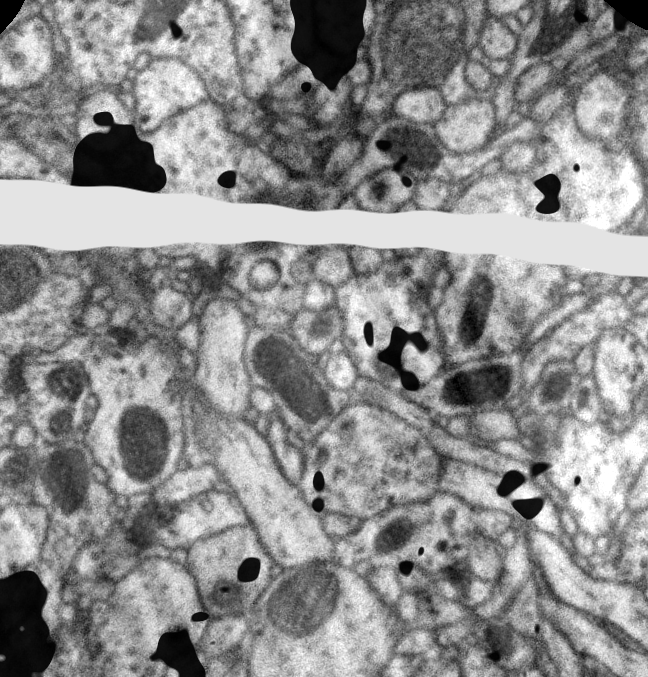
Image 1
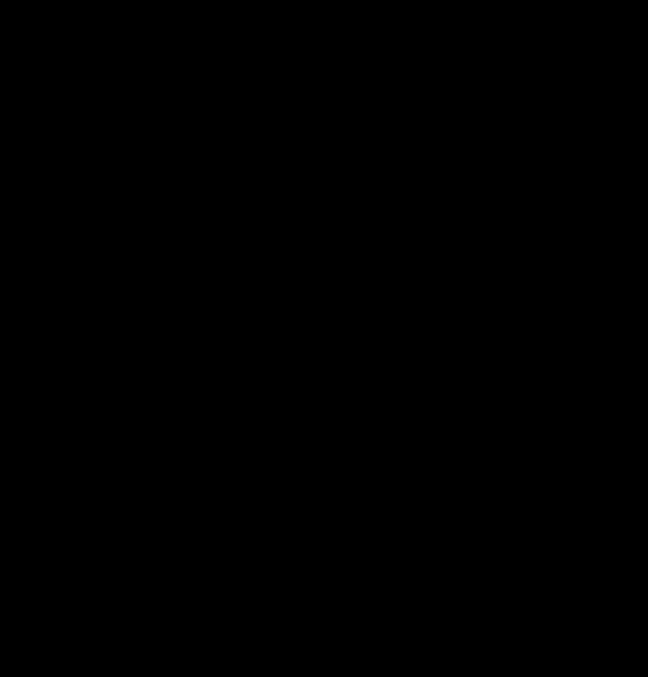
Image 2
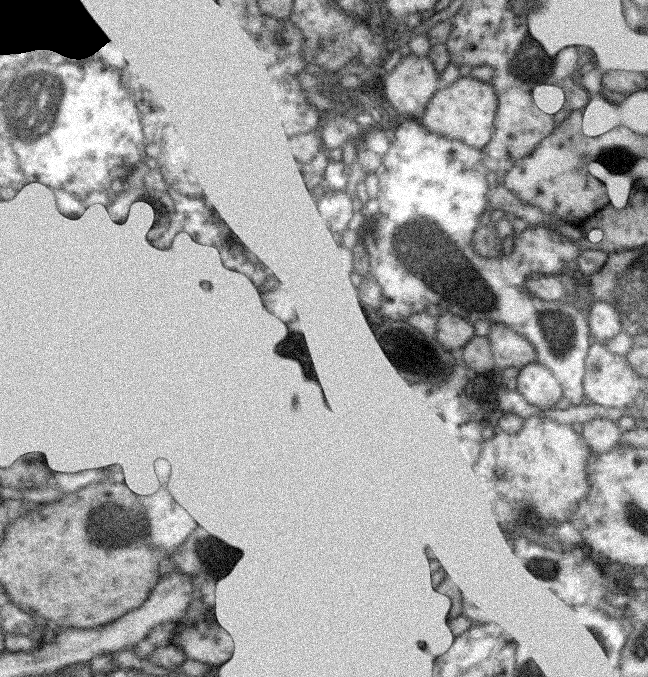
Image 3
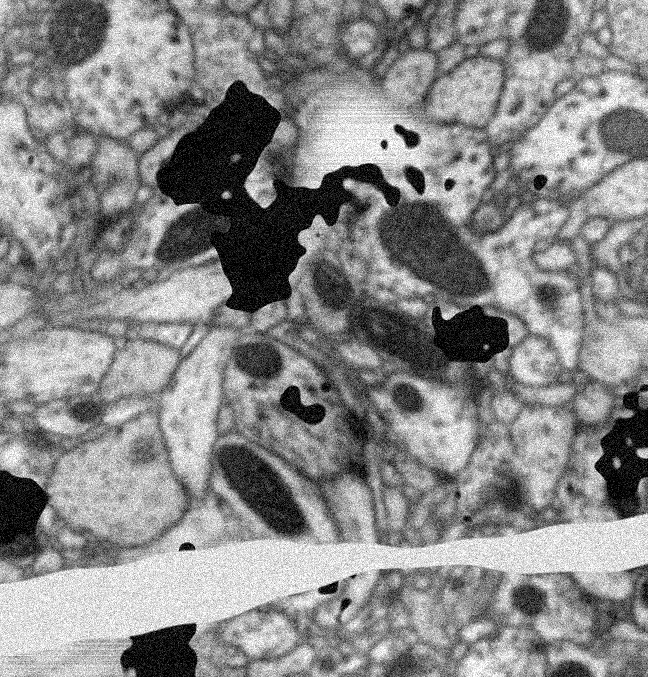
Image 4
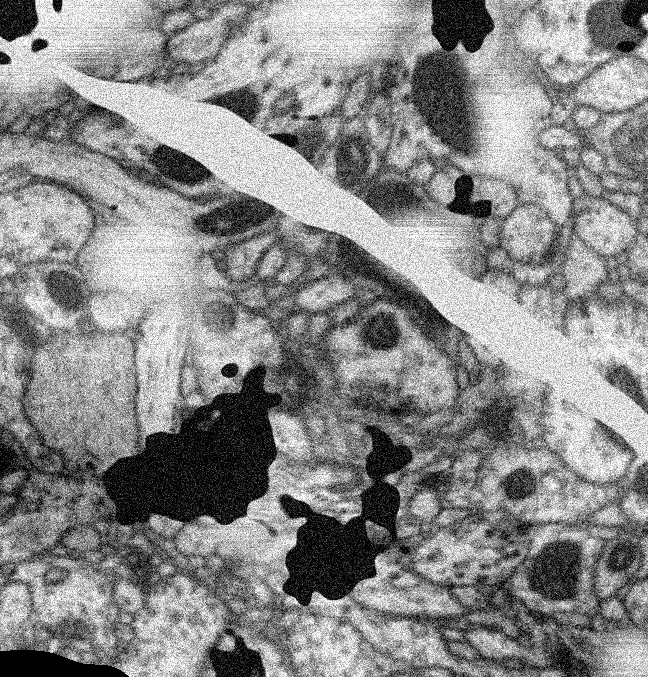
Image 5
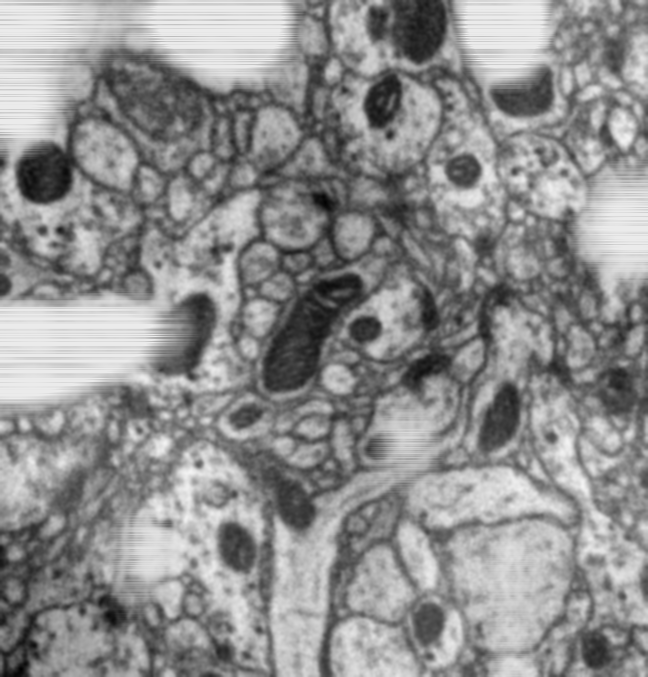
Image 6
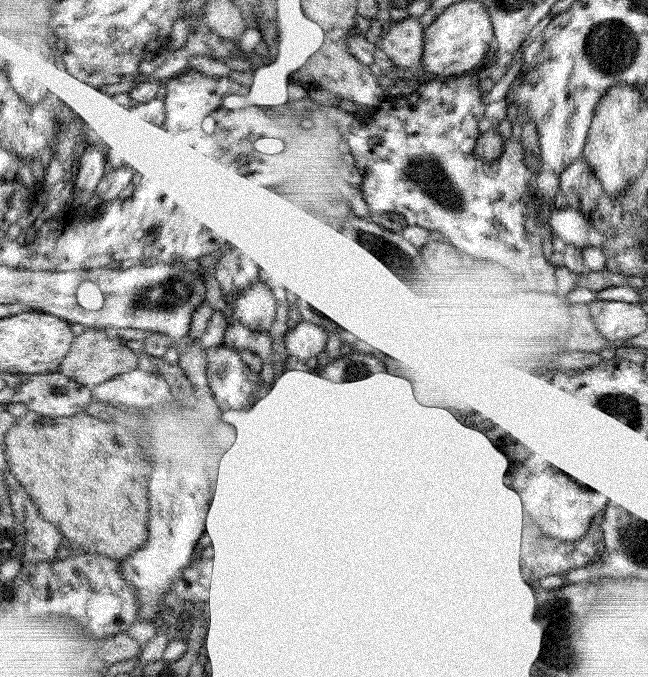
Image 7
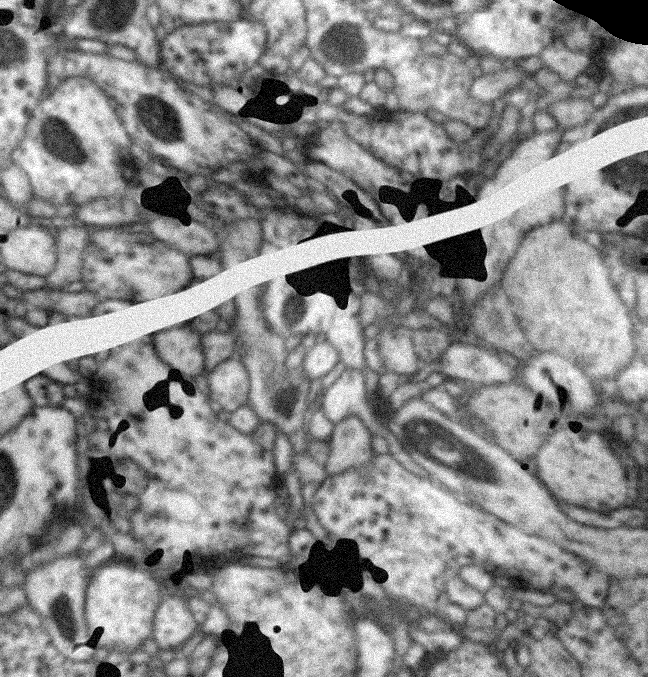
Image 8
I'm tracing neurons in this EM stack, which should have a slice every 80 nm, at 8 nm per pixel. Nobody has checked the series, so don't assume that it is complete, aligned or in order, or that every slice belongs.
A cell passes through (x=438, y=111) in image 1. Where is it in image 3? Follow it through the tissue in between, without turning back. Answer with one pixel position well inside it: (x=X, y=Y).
(x=605, y=322)

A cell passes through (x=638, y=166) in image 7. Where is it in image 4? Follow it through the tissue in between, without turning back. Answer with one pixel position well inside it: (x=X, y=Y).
(x=636, y=189)

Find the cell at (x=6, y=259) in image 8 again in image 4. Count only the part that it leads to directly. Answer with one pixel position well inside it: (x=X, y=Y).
(x=608, y=353)

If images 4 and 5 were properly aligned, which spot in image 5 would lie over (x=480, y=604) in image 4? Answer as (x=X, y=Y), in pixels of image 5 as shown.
(x=464, y=493)

